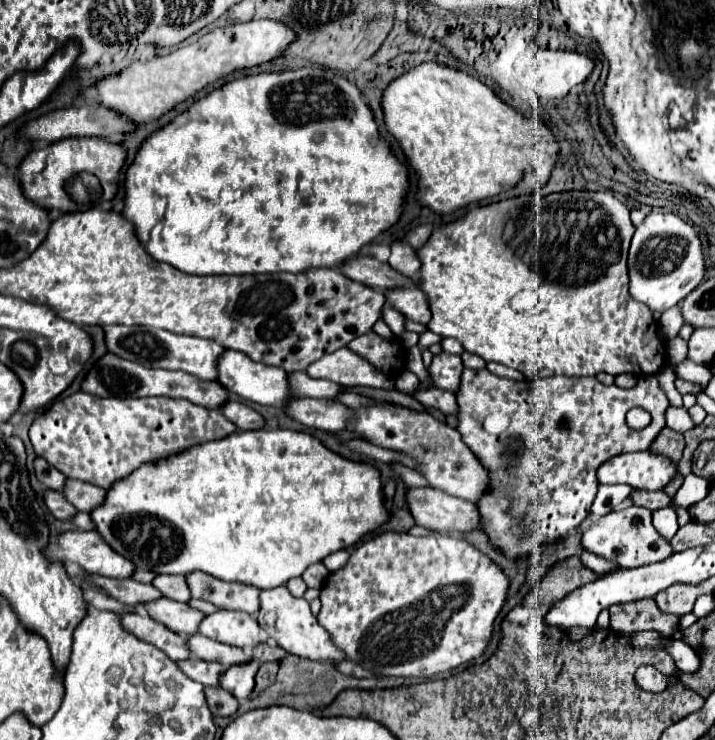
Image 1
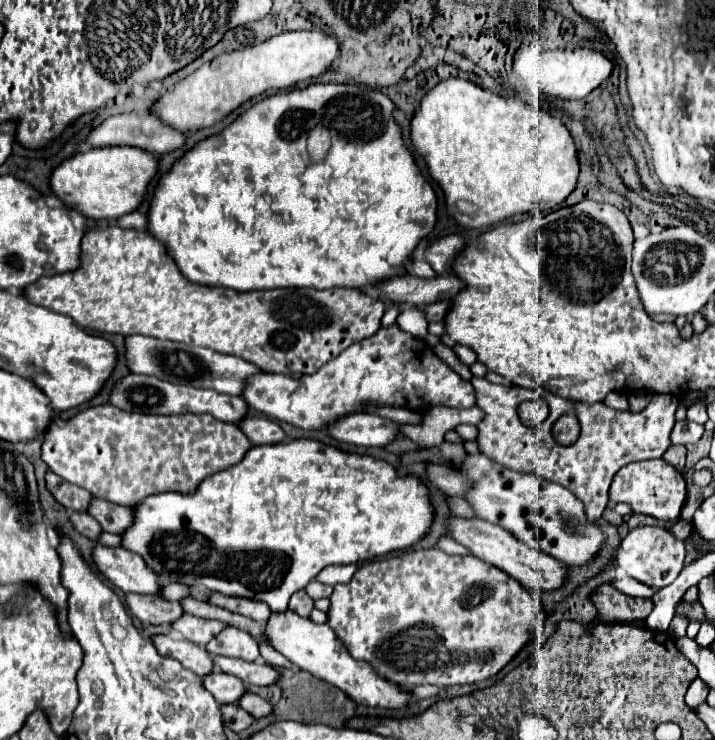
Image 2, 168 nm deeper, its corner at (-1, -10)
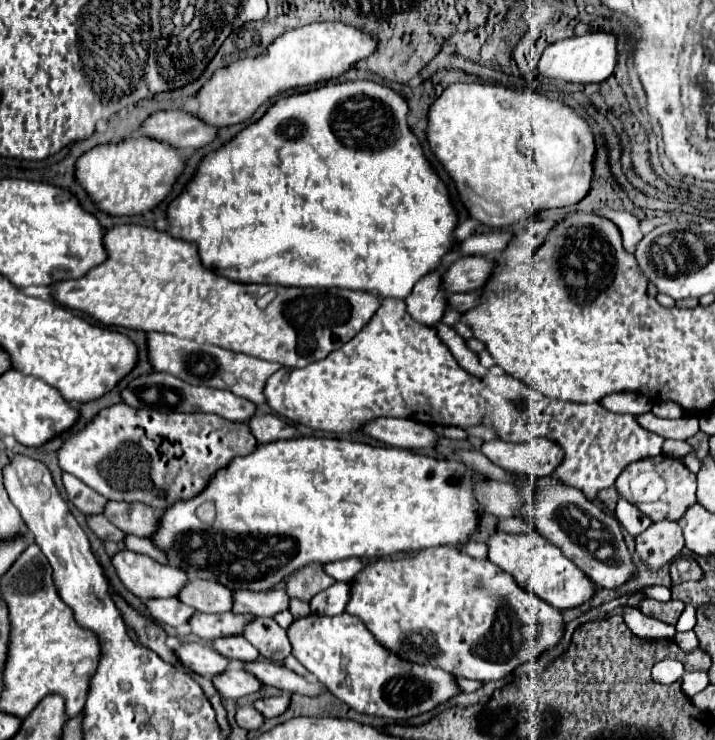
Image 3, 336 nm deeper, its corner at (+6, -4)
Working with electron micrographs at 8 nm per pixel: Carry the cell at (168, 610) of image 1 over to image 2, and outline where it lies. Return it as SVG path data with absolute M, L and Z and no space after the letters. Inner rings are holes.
M184 613L176 623L170 625L176 633L180 633L186 641L192 641L196 645L206 645L214 635L218 635L226 625L222 621L212 619L200 619L194 615Z

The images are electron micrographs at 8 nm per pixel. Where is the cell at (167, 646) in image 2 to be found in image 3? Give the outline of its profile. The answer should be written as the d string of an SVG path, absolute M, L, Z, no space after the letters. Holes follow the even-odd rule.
M185 643L177 649L177 657L181 659L181 663L191 669L197 675L203 677L217 677L219 673L223 673L229 665L229 659L219 655L215 649L199 645L199 643Z

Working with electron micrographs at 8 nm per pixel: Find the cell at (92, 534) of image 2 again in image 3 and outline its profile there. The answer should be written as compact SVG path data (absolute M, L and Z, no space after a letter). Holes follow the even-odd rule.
M93 515L93 517L87 517L87 523L89 527L101 537L101 539L109 539L109 541L115 541L115 543L123 543L127 533L123 533L121 529L117 529L107 517L103 515Z

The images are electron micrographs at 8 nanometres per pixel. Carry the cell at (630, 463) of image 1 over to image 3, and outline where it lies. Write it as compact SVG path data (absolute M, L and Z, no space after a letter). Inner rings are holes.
M649 457L643 461L635 461L619 475L615 483L619 495L649 515L653 521L679 521L685 511L697 503L697 475L691 473L681 461L673 457Z

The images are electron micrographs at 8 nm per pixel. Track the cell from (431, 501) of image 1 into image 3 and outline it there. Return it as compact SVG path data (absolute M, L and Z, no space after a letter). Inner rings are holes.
M499 531L489 539L487 545L489 545L489 561L493 561L503 571L511 573L517 585L521 585L521 589L541 597L545 603L549 603L559 611L579 607L595 597L593 581L581 569L577 569L577 565L573 565L573 561L567 559L561 553L561 549L545 541L539 533L513 535Z

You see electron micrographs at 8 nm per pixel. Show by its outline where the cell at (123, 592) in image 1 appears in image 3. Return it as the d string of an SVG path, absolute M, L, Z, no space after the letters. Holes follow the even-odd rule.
M147 599L147 609L151 617L159 623L167 623L171 627L179 627L187 623L197 611L179 599Z

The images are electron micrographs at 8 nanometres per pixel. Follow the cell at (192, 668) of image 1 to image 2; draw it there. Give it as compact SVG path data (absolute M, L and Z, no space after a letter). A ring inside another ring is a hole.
M212 671L212 673L204 675L202 683L214 695L214 699L218 703L236 703L242 697L242 693L246 691L246 687L240 679L228 675L228 673L220 673L220 671L216 671L216 673Z

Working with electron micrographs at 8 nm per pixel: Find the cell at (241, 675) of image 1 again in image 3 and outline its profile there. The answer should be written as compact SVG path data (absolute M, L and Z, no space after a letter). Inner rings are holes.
M283 693L279 697L269 697L269 699L261 699L257 701L253 707L257 711L261 711L265 717L277 717L281 713L285 713L285 709L289 707L291 701L291 693Z

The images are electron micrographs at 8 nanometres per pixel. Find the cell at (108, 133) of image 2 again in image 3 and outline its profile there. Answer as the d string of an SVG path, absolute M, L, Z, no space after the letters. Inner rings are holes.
M157 111L143 125L143 135L169 143L181 149L185 155L209 145L217 139L219 129L205 125L199 117L187 111Z

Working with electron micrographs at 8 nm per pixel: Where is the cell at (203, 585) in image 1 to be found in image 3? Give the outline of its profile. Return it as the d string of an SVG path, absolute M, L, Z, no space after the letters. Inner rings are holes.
M273 589L267 593L253 593L253 591L237 591L235 599L235 613L253 613L257 617L275 617L281 611L289 609L291 597L281 589Z

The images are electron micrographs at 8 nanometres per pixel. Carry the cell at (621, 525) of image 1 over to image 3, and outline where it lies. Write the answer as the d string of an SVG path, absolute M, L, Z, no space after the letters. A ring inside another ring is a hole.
M659 521L635 537L635 543L641 561L651 569L661 569L681 553L685 539L677 521Z

